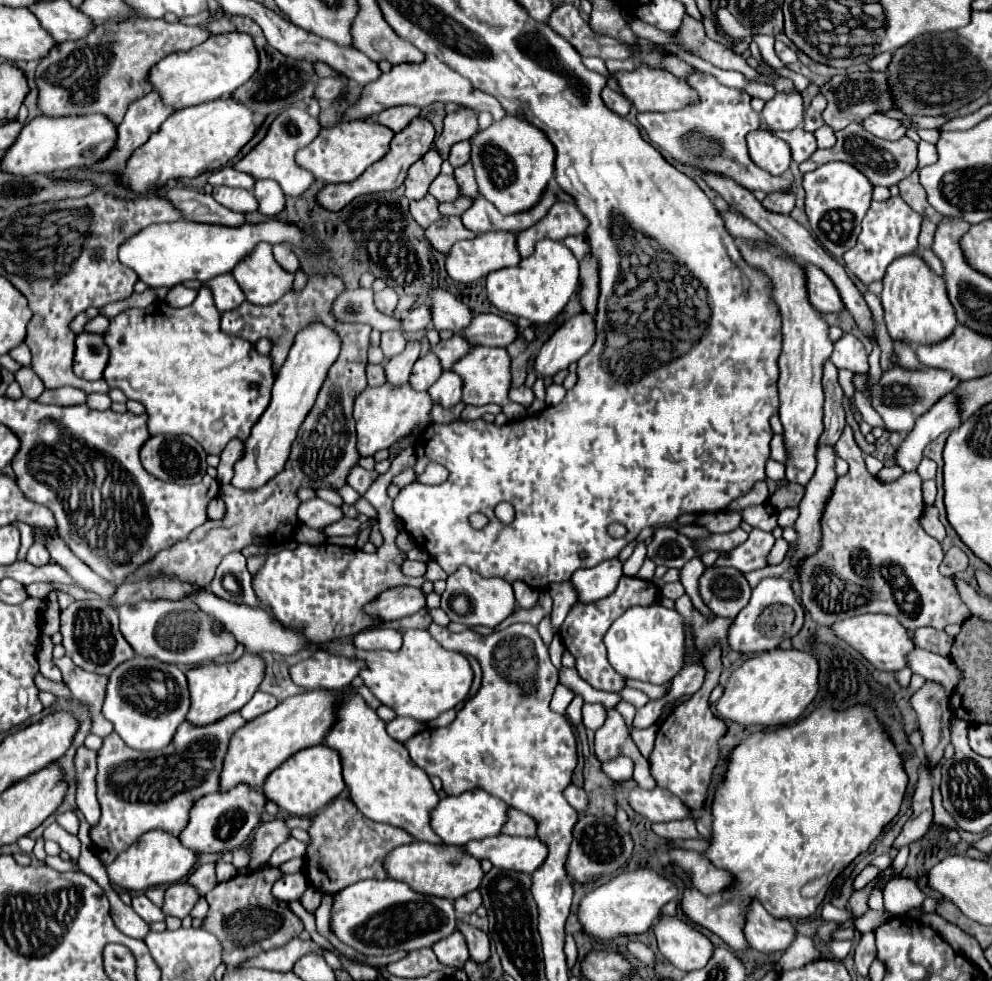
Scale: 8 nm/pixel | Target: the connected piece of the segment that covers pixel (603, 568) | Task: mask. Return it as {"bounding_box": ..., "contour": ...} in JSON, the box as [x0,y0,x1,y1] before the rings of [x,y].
{"bounding_box":[570,558,622,604],"contour":[[[612,558],[594,568],[574,572],[570,582],[578,594],[578,602],[590,604],[610,596],[616,590],[620,576],[622,576],[622,564],[618,558]]]}

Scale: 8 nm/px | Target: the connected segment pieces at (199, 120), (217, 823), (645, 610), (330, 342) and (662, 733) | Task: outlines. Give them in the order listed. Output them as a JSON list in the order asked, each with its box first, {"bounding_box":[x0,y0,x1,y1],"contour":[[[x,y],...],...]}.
[{"bounding_box":[122,98,256,194],"contour":[[[218,98],[200,106],[190,106],[174,112],[150,140],[140,146],[128,160],[122,172],[122,182],[140,192],[148,194],[164,186],[170,178],[196,178],[204,172],[226,166],[256,134],[254,114],[234,98]]]},{"bounding_box":[180,784,268,852],"contour":[[[238,784],[230,788],[230,792],[214,792],[210,796],[202,796],[202,800],[196,800],[194,808],[190,810],[190,822],[182,830],[180,840],[194,852],[228,852],[238,846],[242,846],[252,830],[260,824],[260,816],[264,812],[268,798],[258,788],[250,788],[248,784]]]},{"bounding_box":[604,604,684,684],"contour":[[[660,604],[628,608],[604,636],[608,660],[624,678],[636,678],[650,684],[670,682],[684,666],[684,622],[676,610]]]},{"bounding_box":[232,322,340,490],"contour":[[[320,322],[310,324],[302,332],[298,332],[294,346],[290,348],[290,354],[280,368],[274,388],[272,388],[272,402],[266,408],[266,412],[260,416],[258,424],[254,424],[252,434],[244,442],[244,454],[234,466],[234,478],[232,486],[240,490],[256,490],[260,484],[266,484],[272,476],[276,476],[289,458],[290,446],[296,440],[298,428],[306,414],[310,412],[318,390],[326,378],[328,368],[336,362],[340,352],[340,340],[336,332],[326,328]]]},{"bounding_box":[648,646,726,810],"contour":[[[720,646],[708,650],[706,656],[702,658],[702,664],[708,670],[704,686],[694,696],[690,696],[690,700],[676,706],[670,712],[670,716],[658,726],[656,744],[654,744],[654,750],[648,756],[650,774],[654,776],[656,786],[670,790],[674,796],[678,796],[692,810],[702,808],[702,804],[706,800],[708,786],[710,786],[710,780],[712,780],[712,772],[714,772],[718,756],[720,756],[718,742],[726,734],[724,722],[712,714],[710,704],[708,704],[710,692],[716,688],[718,676],[722,672]]]}]

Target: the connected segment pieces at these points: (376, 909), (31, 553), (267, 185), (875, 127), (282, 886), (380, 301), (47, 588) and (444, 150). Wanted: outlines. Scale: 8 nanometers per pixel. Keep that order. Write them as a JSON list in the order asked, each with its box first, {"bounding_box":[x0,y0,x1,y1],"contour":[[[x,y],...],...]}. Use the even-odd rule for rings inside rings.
[{"bounding_box":[330,880,456,956],"contour":[[[362,880],[332,896],[330,926],[336,938],[360,954],[390,956],[398,950],[416,950],[432,946],[456,930],[456,912],[450,900],[424,896],[410,890],[404,882]]]},{"bounding_box":[26,544,50,566],"contour":[[[32,544],[32,548],[28,550],[28,556],[26,560],[34,566],[42,566],[42,564],[48,564],[50,562],[50,554],[46,552],[46,548],[42,544]]]},{"bounding_box":[254,180,286,218],"contour":[[[260,180],[254,186],[254,196],[260,204],[258,212],[264,216],[274,218],[276,214],[280,214],[284,210],[286,204],[286,196],[282,192],[282,188],[278,188],[278,184],[274,184],[274,180]]]},{"bounding_box":[862,114,906,140],"contour":[[[884,114],[868,116],[866,120],[862,120],[862,126],[870,134],[874,134],[878,138],[884,138],[884,140],[900,140],[906,134],[906,128],[902,126],[900,120],[894,120],[894,118],[884,116]]]},{"bounding_box":[272,878,308,902],"contour":[[[280,878],[280,880],[276,880],[272,894],[278,900],[290,902],[290,900],[298,900],[306,888],[308,888],[306,878]]]},{"bounding_box":[374,288,398,314],"contour":[[[384,288],[382,292],[374,294],[374,302],[382,314],[392,314],[398,304],[398,294],[392,288]]]},{"bounding_box":[28,582,56,598],"contour":[[[36,582],[36,584],[30,584],[28,586],[28,594],[34,596],[34,598],[46,598],[52,590],[56,590],[56,586],[50,586],[50,584],[42,584],[42,582]]]},{"bounding_box":[434,108,478,160],"contour":[[[458,108],[454,112],[446,114],[446,122],[444,122],[444,132],[440,136],[440,140],[434,142],[436,150],[440,152],[440,156],[446,160],[450,148],[456,142],[462,140],[470,140],[472,134],[478,128],[478,112],[470,110],[470,108]]]}]

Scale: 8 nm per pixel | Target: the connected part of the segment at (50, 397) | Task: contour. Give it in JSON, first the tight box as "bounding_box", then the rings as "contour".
{"bounding_box":[38,386,86,404],"contour":[[[64,386],[64,388],[56,388],[56,390],[46,390],[38,402],[42,402],[42,404],[82,404],[82,402],[86,402],[86,392]]]}

